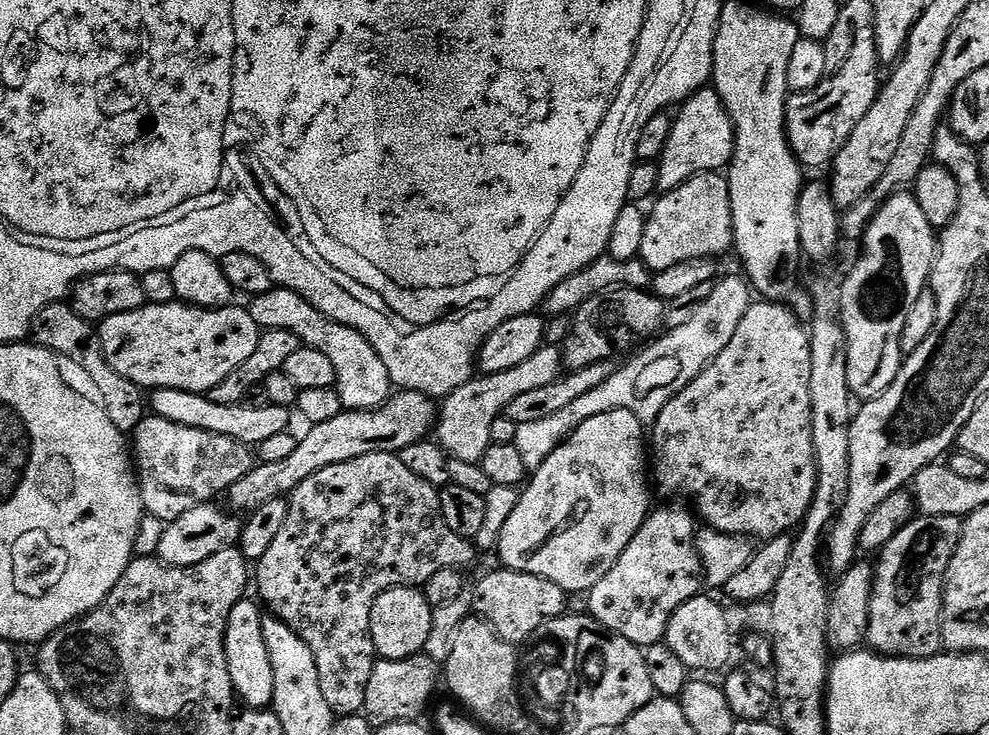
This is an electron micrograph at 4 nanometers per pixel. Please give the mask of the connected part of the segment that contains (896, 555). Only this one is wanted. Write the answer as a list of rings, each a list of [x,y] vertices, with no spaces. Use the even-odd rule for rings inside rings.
[[[917,515],[903,530],[894,534],[886,547],[880,549],[875,561],[876,581],[872,583],[870,598],[870,624],[868,626],[867,647],[882,656],[894,656],[910,660],[925,660],[941,651],[940,619],[944,613],[944,579],[954,550],[958,550],[960,535],[964,529],[959,516]]]

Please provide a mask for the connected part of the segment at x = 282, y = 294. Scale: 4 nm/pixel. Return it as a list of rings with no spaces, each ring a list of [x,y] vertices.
[[[274,286],[266,294],[251,297],[247,310],[262,330],[269,332],[286,330],[297,336],[301,345],[322,350],[322,354],[330,358],[336,375],[335,390],[338,398],[342,398],[342,406],[345,410],[369,412],[383,406],[389,396],[393,395],[394,385],[390,374],[382,358],[378,358],[374,346],[370,346],[368,339],[358,330],[331,320],[294,290]]]

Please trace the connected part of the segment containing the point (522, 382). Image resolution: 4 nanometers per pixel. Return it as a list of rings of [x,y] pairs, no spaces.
[[[545,346],[539,348],[532,357],[526,358],[526,362],[519,366],[514,366],[511,370],[502,370],[502,374],[477,375],[466,381],[458,390],[443,397],[434,425],[435,439],[451,459],[479,464],[488,447],[493,444],[490,426],[494,426],[504,407],[514,402],[514,398],[519,398],[521,394],[554,382],[564,371],[563,351],[556,346]]]

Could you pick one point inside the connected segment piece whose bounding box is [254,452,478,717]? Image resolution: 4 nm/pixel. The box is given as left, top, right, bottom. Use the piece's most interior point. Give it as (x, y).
(359, 528)

